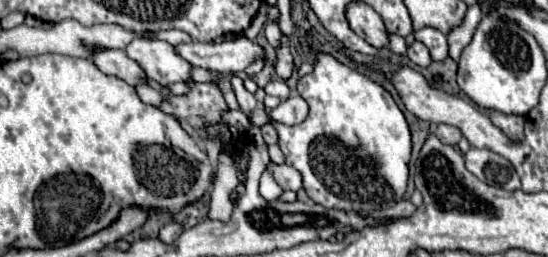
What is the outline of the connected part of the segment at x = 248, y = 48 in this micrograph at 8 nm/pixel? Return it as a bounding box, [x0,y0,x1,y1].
[174,37,264,73]

